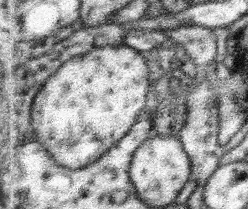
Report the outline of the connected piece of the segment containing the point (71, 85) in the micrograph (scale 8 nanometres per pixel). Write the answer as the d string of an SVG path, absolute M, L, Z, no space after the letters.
M128 45L103 46L69 60L53 74L38 93L33 106L33 125L40 142L52 153L60 166L82 170L102 160L140 120L147 108L148 95L153 86L151 65L141 50Z

